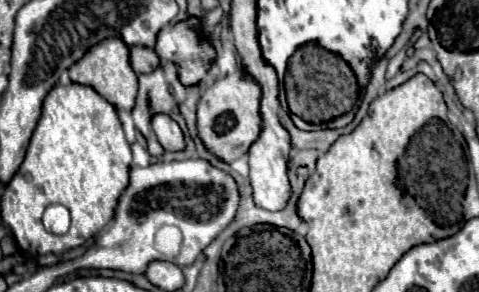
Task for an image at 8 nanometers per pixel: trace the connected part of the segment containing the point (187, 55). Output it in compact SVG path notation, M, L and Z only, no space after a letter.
M194 18L166 26L158 34L158 44L154 46L160 60L170 60L178 66L184 84L200 82L216 56L216 50L206 40L198 40L196 28L198 20Z

